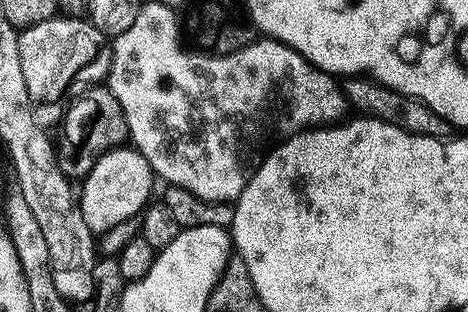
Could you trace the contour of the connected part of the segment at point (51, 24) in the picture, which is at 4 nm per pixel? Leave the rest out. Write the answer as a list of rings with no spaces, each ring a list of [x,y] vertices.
[[[54,16],[44,18],[39,24],[24,27],[18,33],[19,68],[23,68],[23,80],[27,84],[27,96],[33,94],[33,105],[53,105],[60,103],[60,98],[69,90],[69,85],[76,78],[81,78],[89,70],[89,65],[101,54],[101,45],[107,42],[106,34],[93,23],[81,16]]]

